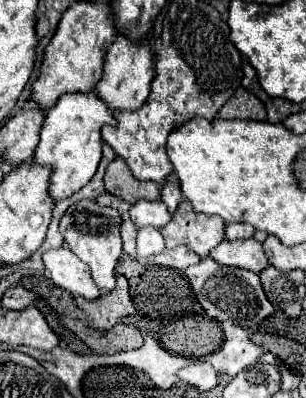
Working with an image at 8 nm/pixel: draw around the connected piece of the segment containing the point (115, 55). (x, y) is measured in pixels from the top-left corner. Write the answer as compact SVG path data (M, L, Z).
M118 35L116 41L108 49L106 63L104 63L104 75L100 83L96 85L96 93L100 95L100 99L108 103L112 111L116 109L132 111L144 105L150 93L152 79L154 79L154 53L150 49L150 39L142 37L138 43L134 43L132 39Z

